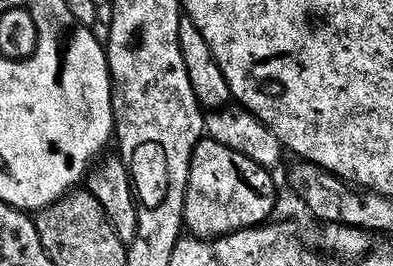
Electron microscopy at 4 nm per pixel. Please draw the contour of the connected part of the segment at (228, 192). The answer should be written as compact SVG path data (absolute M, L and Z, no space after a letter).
M204 138L191 155L189 182L183 207L183 222L188 233L199 238L218 238L242 228L258 228L270 221L275 212L275 180L257 162Z

